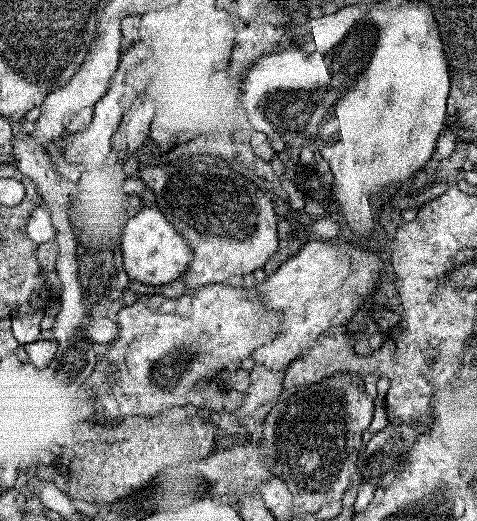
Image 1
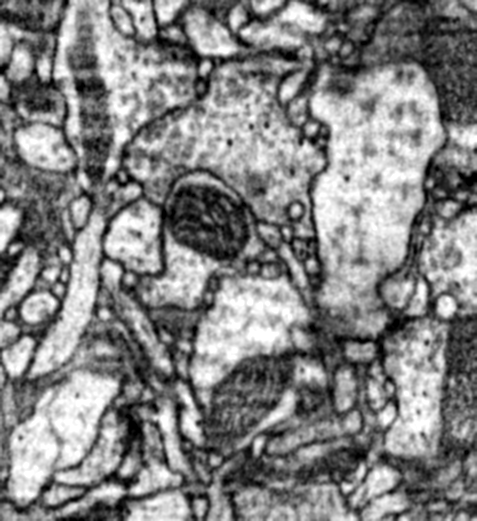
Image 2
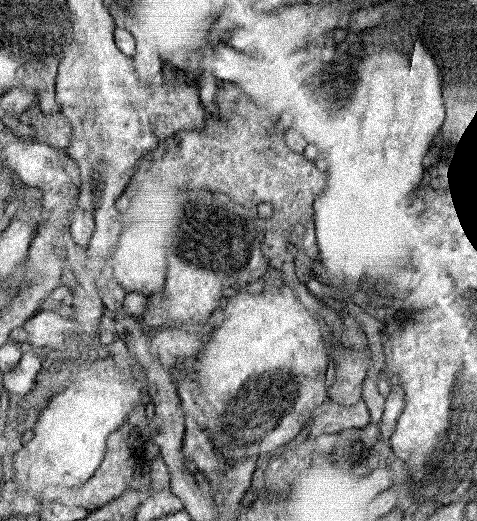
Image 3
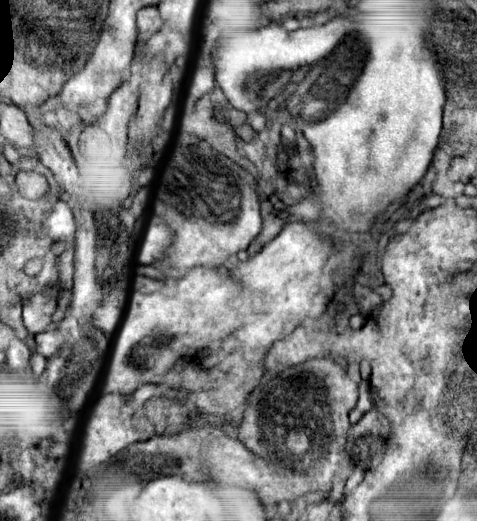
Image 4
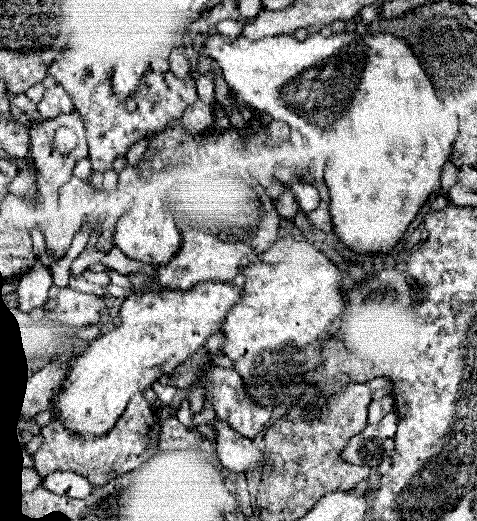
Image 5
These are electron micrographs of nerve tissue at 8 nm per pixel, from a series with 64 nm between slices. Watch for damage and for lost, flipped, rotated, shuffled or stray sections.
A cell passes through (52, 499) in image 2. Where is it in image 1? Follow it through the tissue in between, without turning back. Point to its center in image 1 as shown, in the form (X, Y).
(47, 492)

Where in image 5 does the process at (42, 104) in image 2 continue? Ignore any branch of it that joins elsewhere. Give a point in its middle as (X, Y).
(56, 102)

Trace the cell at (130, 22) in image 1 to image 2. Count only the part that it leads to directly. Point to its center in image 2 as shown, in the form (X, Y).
(123, 21)

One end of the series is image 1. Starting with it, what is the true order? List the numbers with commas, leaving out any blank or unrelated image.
1, 4, 5, 3, 2

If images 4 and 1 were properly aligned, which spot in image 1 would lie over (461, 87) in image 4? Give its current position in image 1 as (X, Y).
(465, 74)

